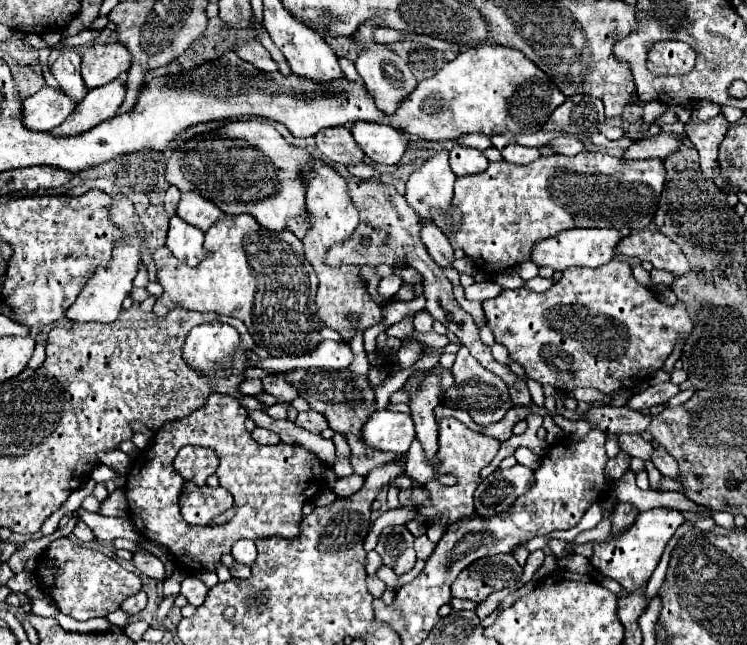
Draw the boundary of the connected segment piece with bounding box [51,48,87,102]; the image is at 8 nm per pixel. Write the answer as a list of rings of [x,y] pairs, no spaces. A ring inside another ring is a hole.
[[[65,48],[59,54],[59,58],[51,64],[51,74],[59,82],[61,90],[69,92],[69,96],[73,96],[73,100],[77,102],[81,102],[83,96],[87,94],[85,84],[81,84],[79,66],[81,66],[81,56],[71,48]]]

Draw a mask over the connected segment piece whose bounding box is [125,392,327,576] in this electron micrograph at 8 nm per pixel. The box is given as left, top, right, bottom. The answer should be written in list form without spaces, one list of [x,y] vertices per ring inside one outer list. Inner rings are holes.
[[[213,392],[209,400],[205,402],[203,408],[193,412],[187,418],[173,420],[173,424],[165,424],[165,428],[159,428],[155,432],[155,438],[151,446],[141,450],[137,458],[133,460],[129,474],[127,474],[127,484],[125,484],[125,496],[129,504],[129,518],[135,522],[139,534],[147,538],[149,542],[155,542],[163,548],[167,548],[173,558],[177,570],[183,574],[199,574],[199,572],[215,572],[217,566],[221,564],[223,554],[231,554],[231,548],[237,540],[241,538],[269,538],[269,536],[281,536],[287,540],[293,540],[301,534],[301,522],[303,522],[303,504],[315,496],[319,482],[313,472],[325,472],[327,468],[317,460],[317,456],[305,448],[295,448],[289,444],[279,442],[277,446],[261,446],[257,444],[251,434],[245,428],[245,418],[247,412],[245,408],[233,400],[231,396]],[[193,444],[193,446],[205,446],[217,452],[219,456],[219,468],[217,468],[217,478],[225,490],[229,490],[235,498],[235,516],[227,524],[215,524],[215,526],[193,526],[187,524],[181,514],[179,514],[179,496],[183,492],[185,480],[181,476],[175,476],[173,470],[173,458],[179,452],[179,448]]]

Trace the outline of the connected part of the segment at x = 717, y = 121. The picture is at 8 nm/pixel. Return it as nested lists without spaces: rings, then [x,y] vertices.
[[[717,114],[715,118],[711,118],[707,122],[689,120],[685,126],[687,138],[699,150],[701,170],[707,178],[713,178],[713,168],[717,166],[717,150],[725,138],[727,128],[729,128],[729,122],[725,120],[723,114]]]

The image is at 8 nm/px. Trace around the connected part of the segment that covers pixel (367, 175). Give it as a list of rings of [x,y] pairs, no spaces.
[[[361,162],[357,166],[349,166],[347,170],[349,170],[349,174],[353,174],[353,176],[357,176],[361,180],[373,180],[375,178],[375,166],[373,164]]]

